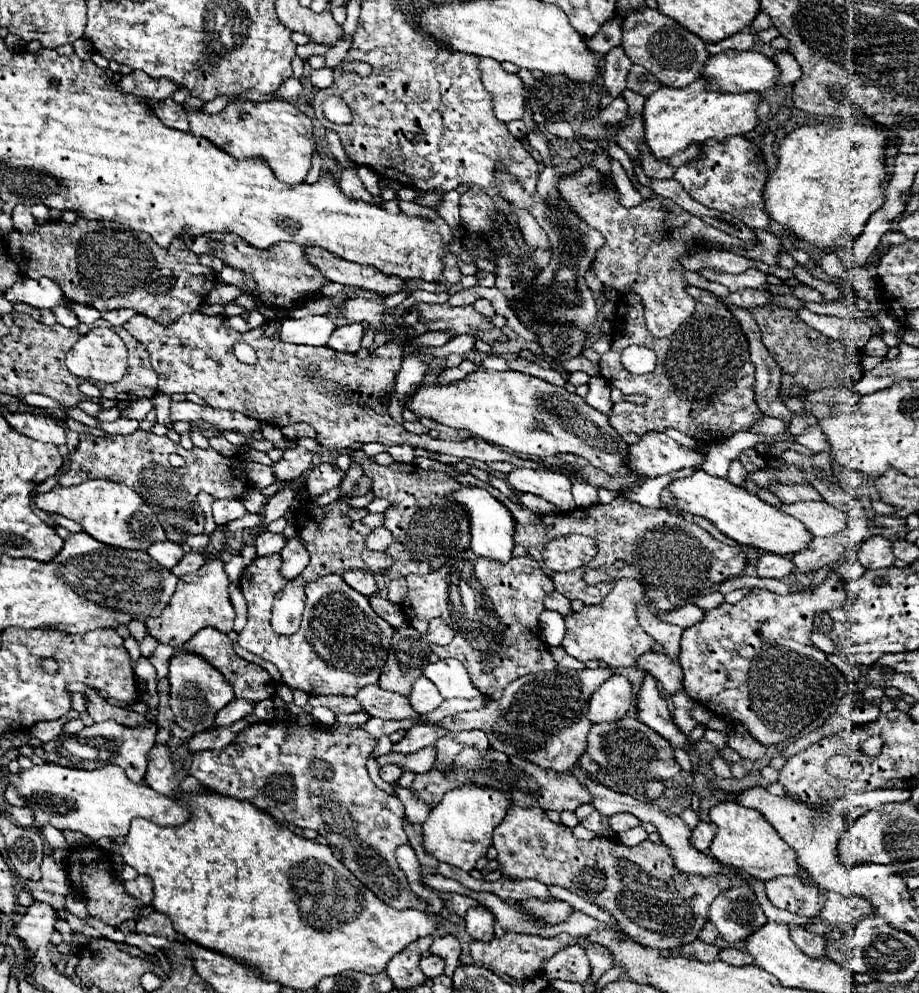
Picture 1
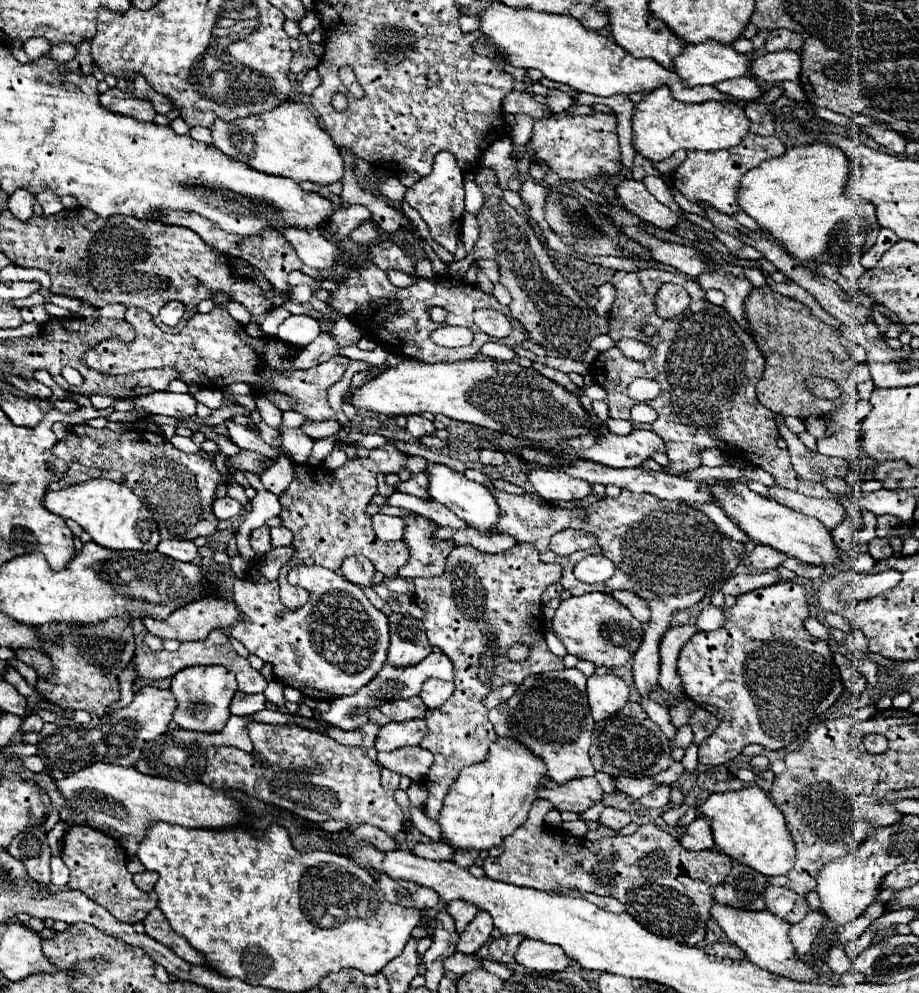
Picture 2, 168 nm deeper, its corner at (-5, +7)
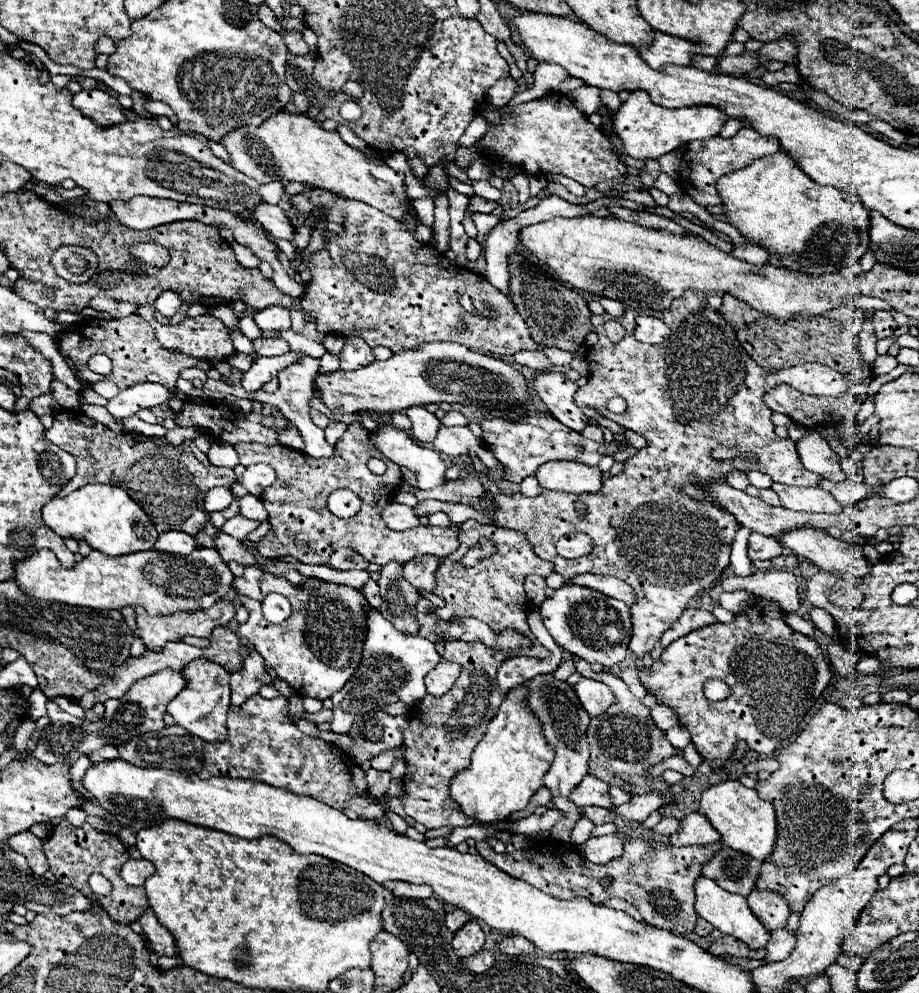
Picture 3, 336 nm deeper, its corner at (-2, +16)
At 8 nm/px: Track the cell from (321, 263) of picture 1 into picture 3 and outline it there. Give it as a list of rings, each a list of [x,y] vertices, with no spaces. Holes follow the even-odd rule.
[[[257,204],[255,208],[249,210],[251,218],[255,222],[259,222],[269,234],[277,236],[277,238],[283,238],[283,240],[293,240],[295,236],[295,230],[293,226],[289,224],[289,218],[285,216],[285,212],[277,206],[277,204]]]

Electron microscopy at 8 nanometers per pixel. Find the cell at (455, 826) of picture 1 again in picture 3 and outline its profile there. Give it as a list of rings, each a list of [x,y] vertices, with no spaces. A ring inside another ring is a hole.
[[[517,686],[505,694],[495,718],[487,726],[487,734],[473,750],[469,770],[451,780],[451,798],[467,816],[479,822],[501,822],[511,812],[525,808],[531,796],[543,786],[543,776],[553,762],[555,750],[543,736],[539,718],[527,706],[527,692],[525,686]]]

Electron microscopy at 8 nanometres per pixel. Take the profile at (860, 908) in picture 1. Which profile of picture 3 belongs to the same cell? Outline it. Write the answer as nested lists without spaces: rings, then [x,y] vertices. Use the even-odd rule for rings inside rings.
[[[779,930],[779,932],[773,932],[765,950],[767,950],[767,956],[765,956],[765,962],[771,964],[771,962],[779,962],[779,960],[785,960],[791,952],[791,948],[795,946],[795,934],[787,932],[787,930]]]

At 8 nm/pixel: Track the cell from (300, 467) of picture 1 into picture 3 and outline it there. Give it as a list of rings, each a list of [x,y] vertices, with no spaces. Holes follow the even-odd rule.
[[[251,464],[245,468],[245,472],[237,478],[239,484],[247,488],[249,494],[261,496],[261,492],[275,482],[275,470],[269,464]]]

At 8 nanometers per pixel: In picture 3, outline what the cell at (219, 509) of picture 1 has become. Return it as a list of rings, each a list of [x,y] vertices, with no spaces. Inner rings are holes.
[[[219,486],[219,488],[211,488],[207,490],[205,498],[203,498],[203,508],[207,512],[213,512],[213,510],[225,510],[229,504],[231,504],[231,490],[225,488],[225,486]]]

